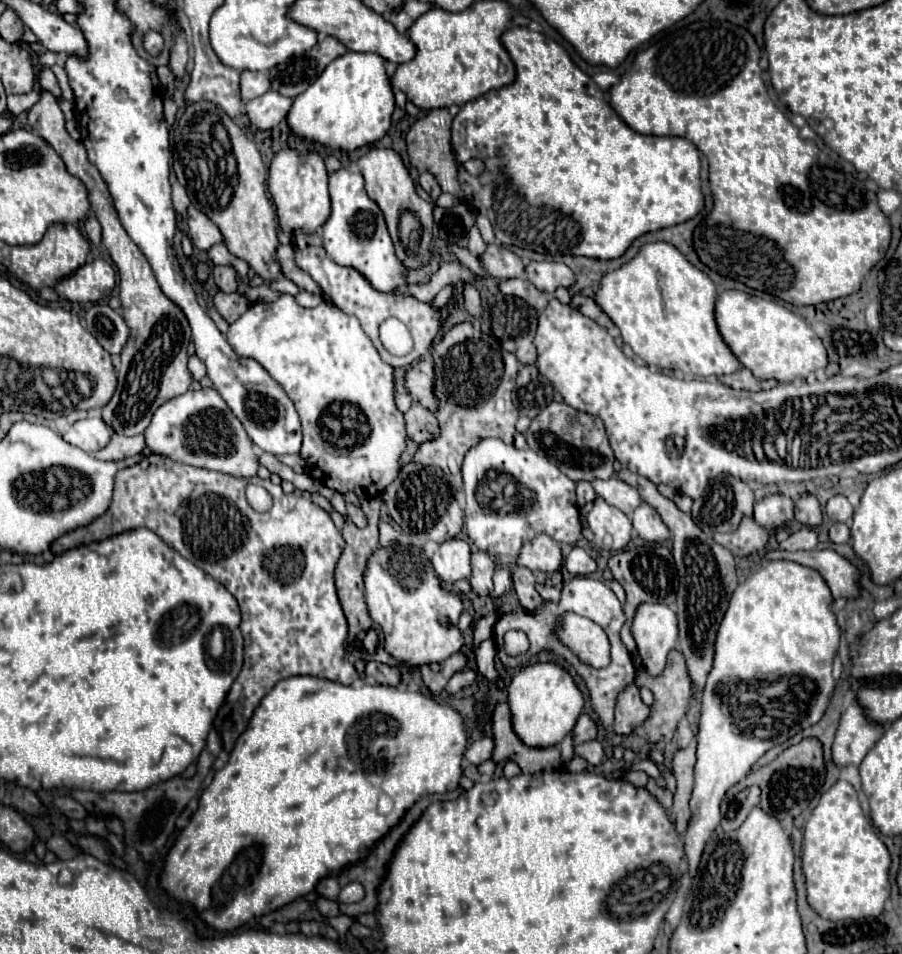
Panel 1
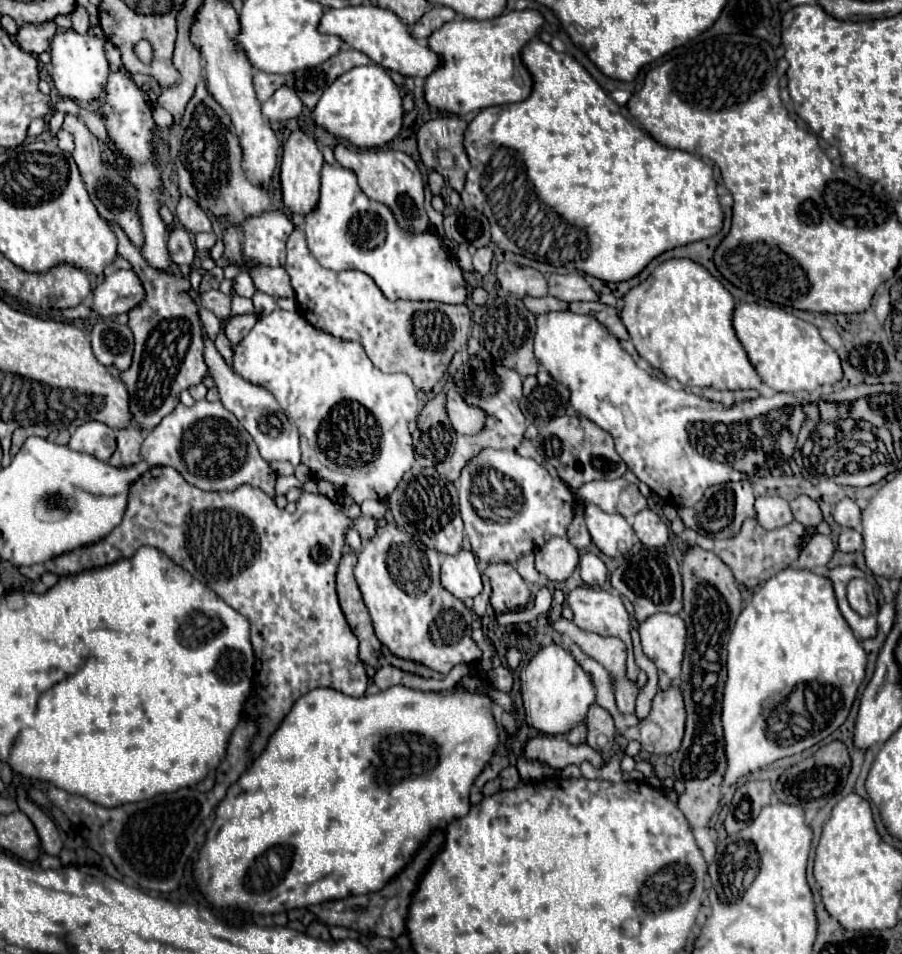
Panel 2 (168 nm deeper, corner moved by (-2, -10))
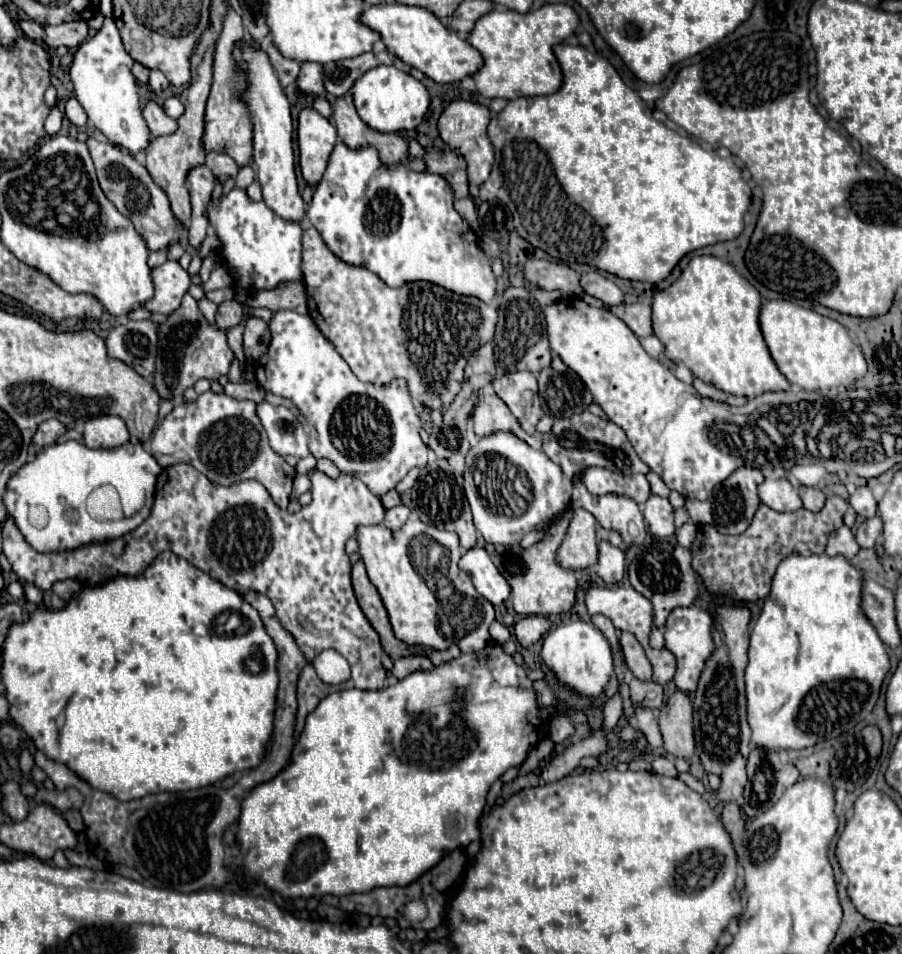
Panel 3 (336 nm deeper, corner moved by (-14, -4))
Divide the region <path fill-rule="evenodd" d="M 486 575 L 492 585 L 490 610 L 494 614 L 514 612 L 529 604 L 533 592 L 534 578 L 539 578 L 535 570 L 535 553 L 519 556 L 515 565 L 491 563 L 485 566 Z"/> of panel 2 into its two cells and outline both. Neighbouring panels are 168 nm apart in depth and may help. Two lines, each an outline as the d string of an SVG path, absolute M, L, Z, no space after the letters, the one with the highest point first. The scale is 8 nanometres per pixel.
M535 553L519 556L519 559L516 560L515 568L520 573L520 576L529 584L534 584L532 581L534 578L539 578L535 570Z
M491 563L485 566L486 575L492 585L490 610L494 614L514 612L529 604L533 592L532 584L520 576L515 565L510 563Z

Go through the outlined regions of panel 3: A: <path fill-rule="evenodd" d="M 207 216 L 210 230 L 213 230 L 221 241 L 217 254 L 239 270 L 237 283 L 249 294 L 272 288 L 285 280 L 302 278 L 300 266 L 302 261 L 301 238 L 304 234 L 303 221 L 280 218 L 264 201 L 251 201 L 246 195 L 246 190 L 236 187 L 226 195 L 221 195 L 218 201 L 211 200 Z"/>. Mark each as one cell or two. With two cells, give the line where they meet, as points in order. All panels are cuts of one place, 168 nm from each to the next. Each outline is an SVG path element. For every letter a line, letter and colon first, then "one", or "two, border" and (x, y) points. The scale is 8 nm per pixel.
A: one

